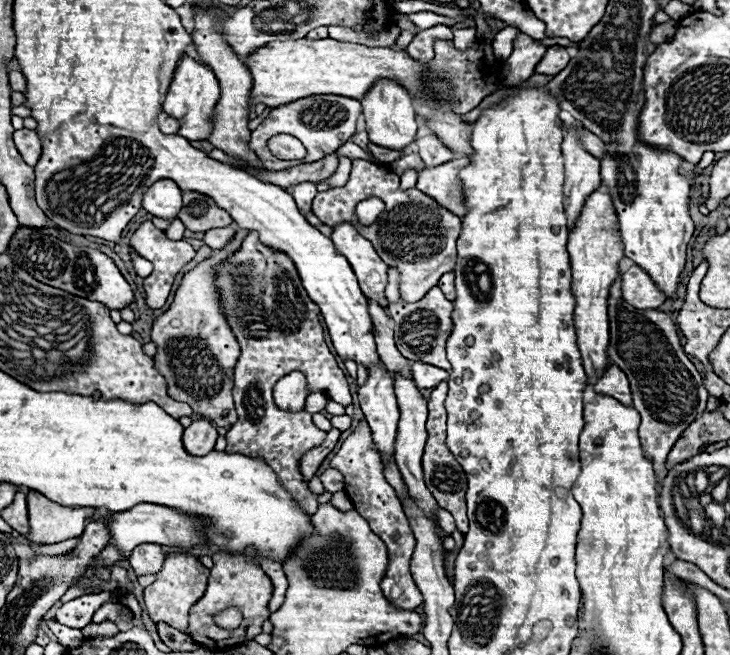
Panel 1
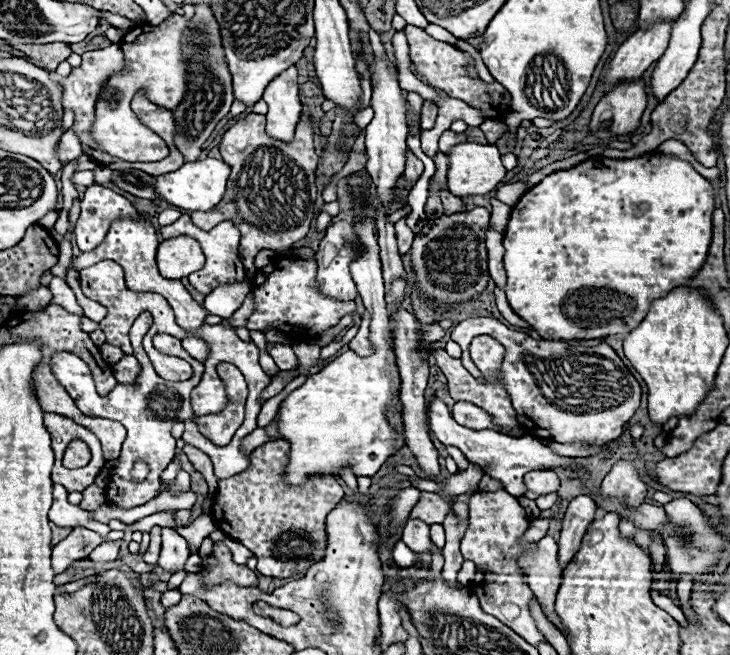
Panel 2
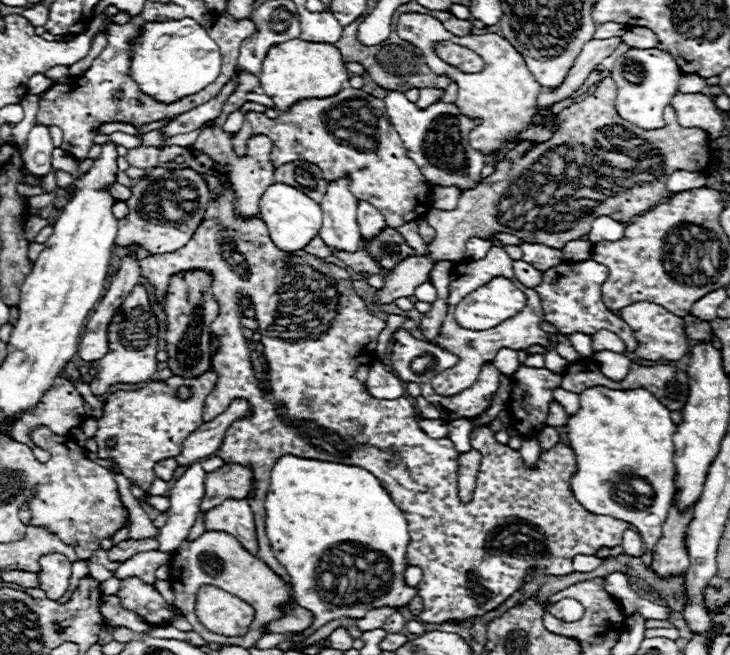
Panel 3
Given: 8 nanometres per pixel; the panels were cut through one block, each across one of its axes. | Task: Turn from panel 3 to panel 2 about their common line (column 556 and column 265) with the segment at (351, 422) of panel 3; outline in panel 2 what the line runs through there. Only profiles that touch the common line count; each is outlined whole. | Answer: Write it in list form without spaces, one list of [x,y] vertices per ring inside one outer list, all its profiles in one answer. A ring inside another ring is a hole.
[[[284,440],[268,442],[250,454],[250,466],[242,474],[218,480],[218,490],[214,494],[212,516],[216,526],[226,532],[226,536],[242,542],[258,558],[258,572],[264,576],[290,576],[304,572],[310,564],[318,562],[322,548],[326,548],[326,516],[344,498],[344,490],[334,476],[312,476],[300,488],[288,488],[282,480],[284,468],[288,464],[290,446]]]

